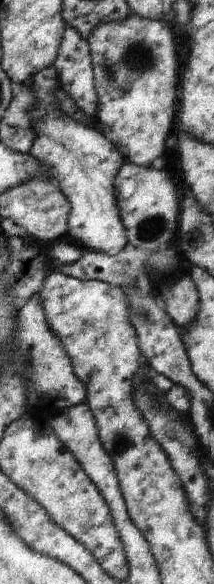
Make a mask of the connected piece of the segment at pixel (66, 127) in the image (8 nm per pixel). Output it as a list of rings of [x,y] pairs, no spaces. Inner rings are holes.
[[[52,65],[33,72],[25,83],[28,83],[34,101],[32,110],[28,111],[32,127],[28,154],[48,168],[50,178],[70,205],[66,239],[82,249],[107,255],[128,247],[118,216],[113,185],[115,172],[125,159],[103,134],[58,110],[54,94],[58,81]]]

